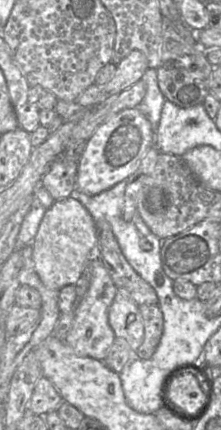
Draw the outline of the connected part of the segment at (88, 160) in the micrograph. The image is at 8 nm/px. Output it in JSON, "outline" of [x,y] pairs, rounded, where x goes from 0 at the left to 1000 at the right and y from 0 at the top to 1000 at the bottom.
{"outline":[[[620,249],[502,270],[394,328],[353,377],[339,440],[389,453],[439,453],[570,419],[624,393],[665,351],[697,340],[697,326],[697,298]]]}

